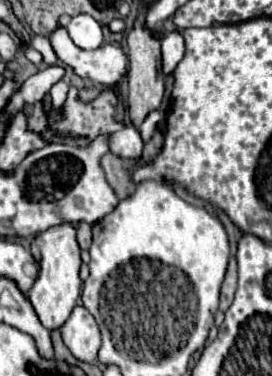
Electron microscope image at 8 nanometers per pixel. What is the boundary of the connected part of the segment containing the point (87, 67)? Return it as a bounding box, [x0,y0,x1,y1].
[49,26,129,88]

